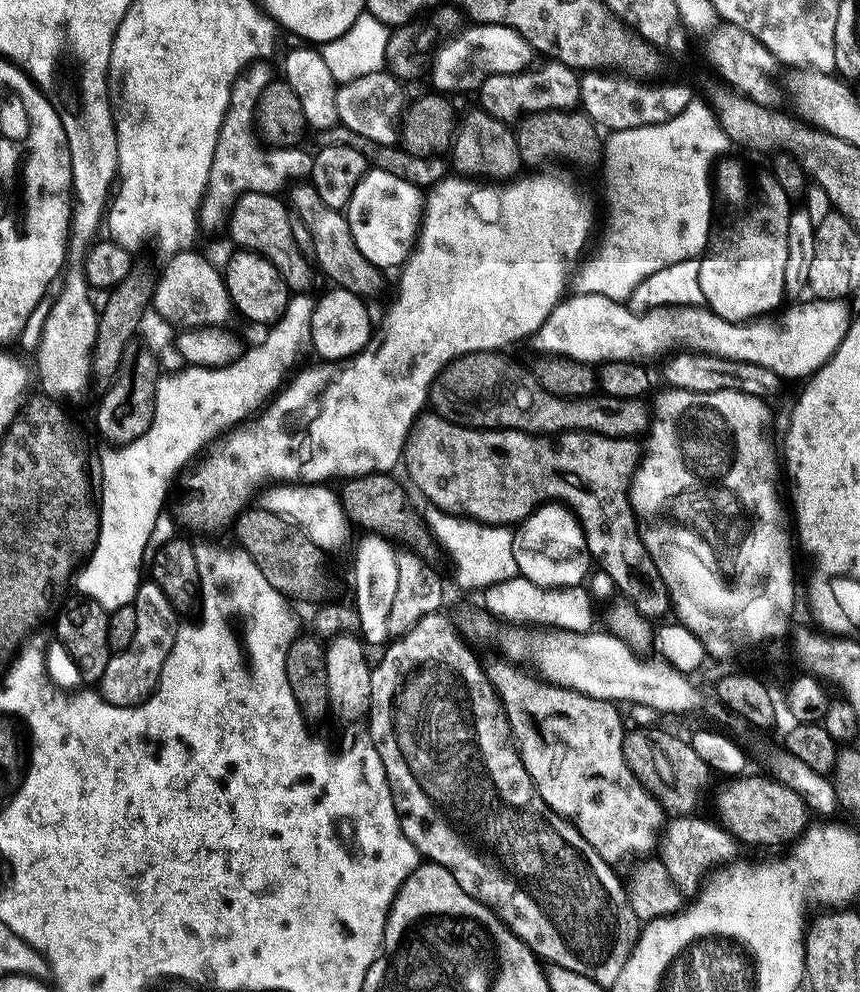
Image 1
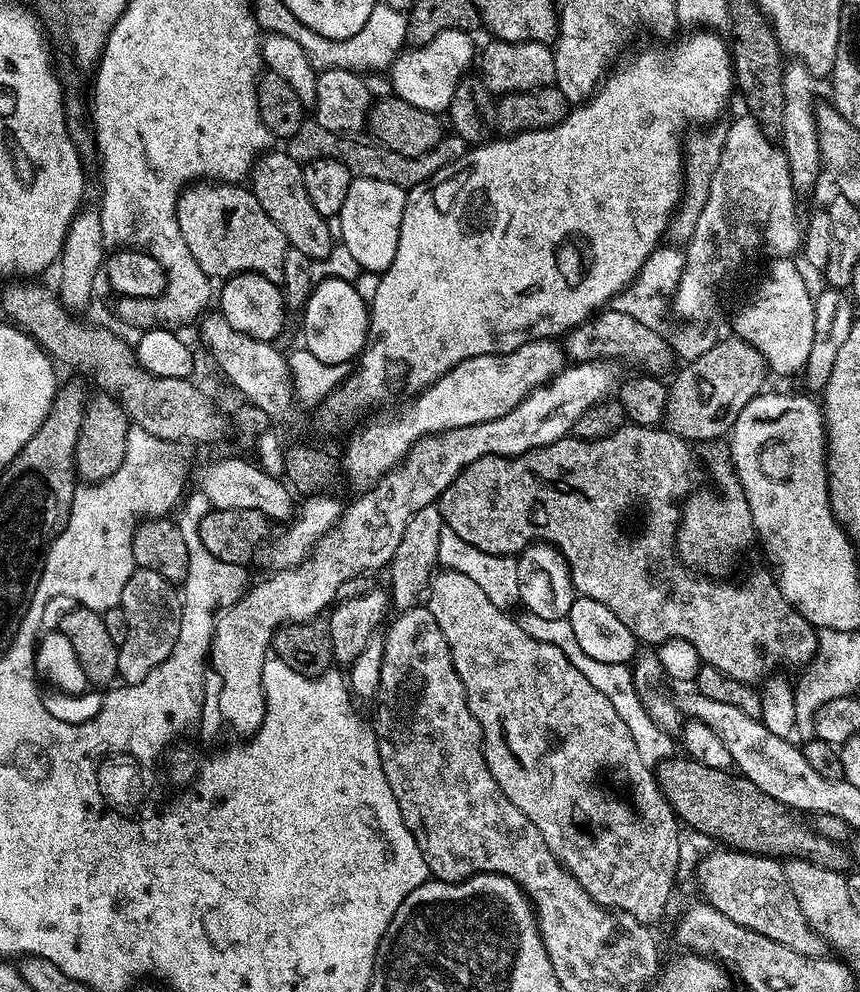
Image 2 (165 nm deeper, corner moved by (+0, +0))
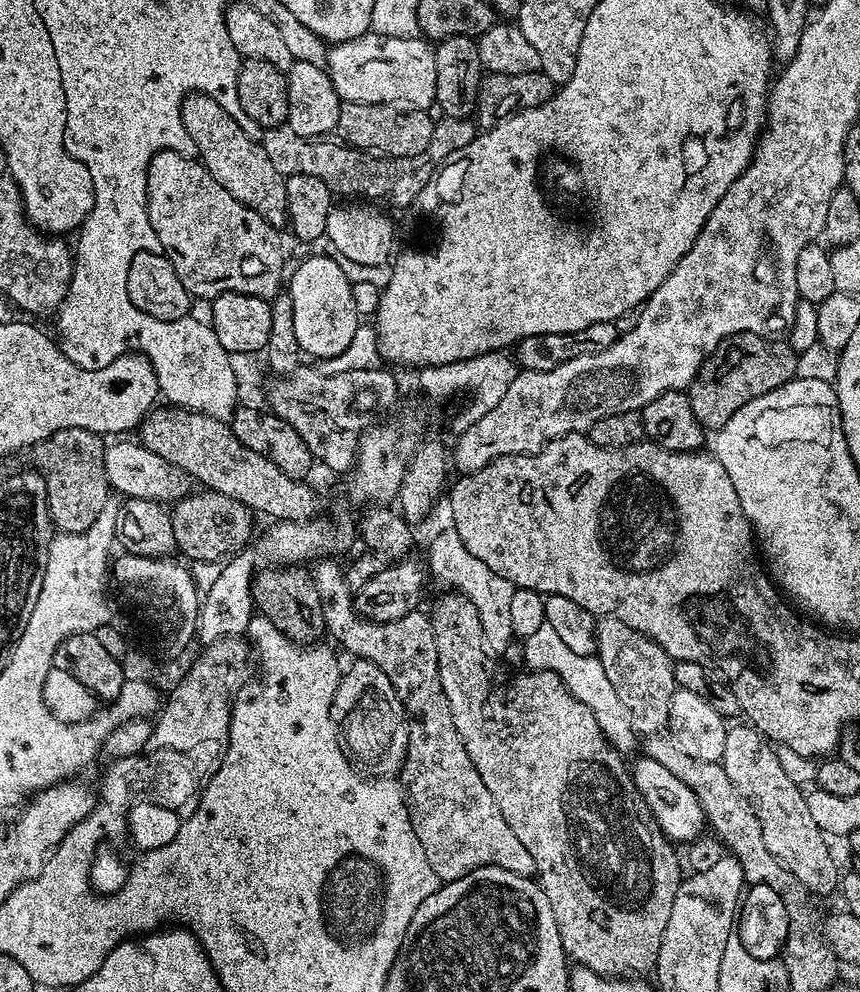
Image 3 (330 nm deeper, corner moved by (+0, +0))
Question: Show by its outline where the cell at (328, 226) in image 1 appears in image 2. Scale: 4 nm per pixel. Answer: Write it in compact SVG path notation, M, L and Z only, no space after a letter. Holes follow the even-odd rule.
M268 150L253 163L250 173L250 191L258 198L258 206L270 214L270 222L282 230L289 245L296 248L309 261L326 259L334 245L334 232L328 229L329 221L314 210L314 202L310 202L310 194L306 194L304 185L304 169L300 162L288 156L287 151Z

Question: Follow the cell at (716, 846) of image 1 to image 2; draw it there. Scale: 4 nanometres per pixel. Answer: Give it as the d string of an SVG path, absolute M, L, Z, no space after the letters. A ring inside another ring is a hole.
M720 851L724 852L702 857L696 868L703 899L726 914L730 922L738 922L774 942L782 942L782 946L790 946L790 950L798 950L803 956L824 956L824 939L808 925L806 914L802 914L802 906L786 882L783 863L770 856L754 856L751 852Z

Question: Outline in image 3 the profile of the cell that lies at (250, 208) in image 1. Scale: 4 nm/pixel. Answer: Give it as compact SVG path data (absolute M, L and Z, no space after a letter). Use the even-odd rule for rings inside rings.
M169 148L154 154L148 164L146 198L150 226L154 226L154 234L158 234L158 242L164 255L174 266L174 274L178 274L182 286L186 286L192 297L211 298L227 292L237 292L254 294L258 298L271 301L281 291L282 281L286 276L284 248L280 245L281 233L254 210L250 210L250 206L238 202L238 198L234 198L234 194L230 194L230 190L226 190L222 182L215 180L204 169L199 159Z

